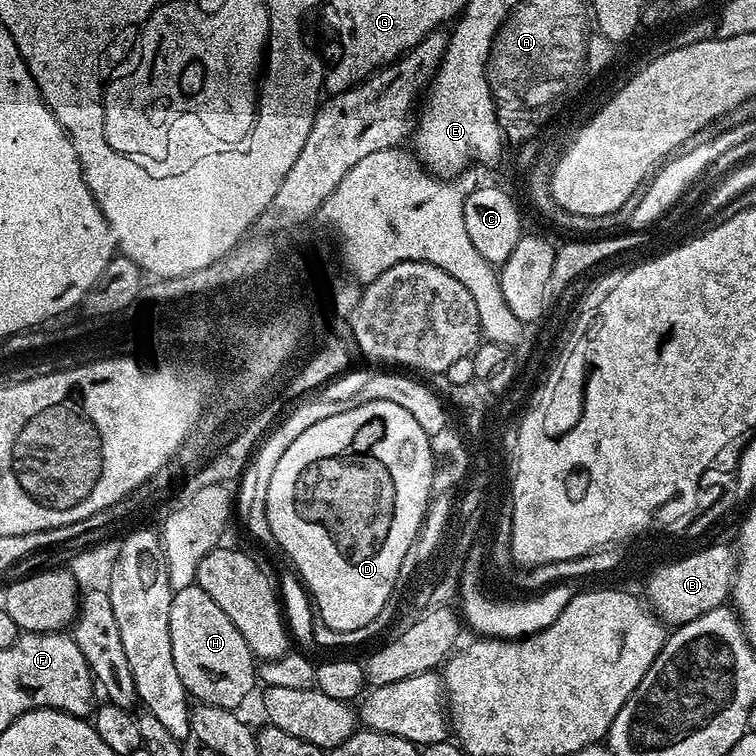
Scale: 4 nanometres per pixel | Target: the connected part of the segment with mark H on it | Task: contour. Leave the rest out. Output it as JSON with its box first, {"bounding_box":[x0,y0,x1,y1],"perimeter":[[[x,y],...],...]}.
{"bounding_box":[170,582,258,709],"perimeter":[[[195,582],[172,593],[170,602],[170,650],[174,650],[174,666],[178,669],[178,678],[186,686],[189,697],[201,704],[213,704],[219,708],[239,709],[239,704],[258,684],[258,660],[252,655],[250,646],[239,632],[230,617],[222,612],[205,590]]]}

